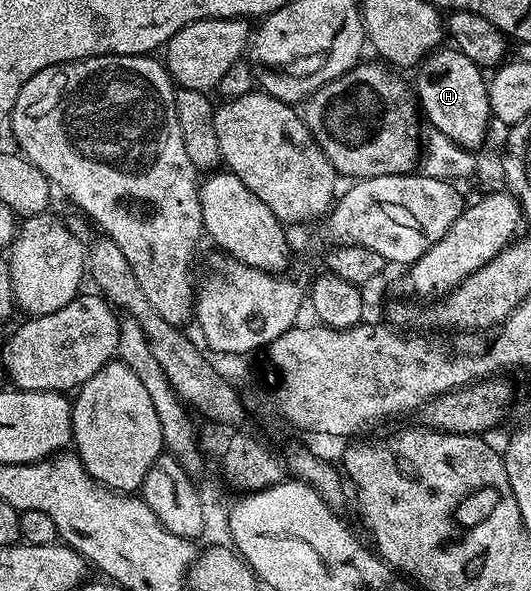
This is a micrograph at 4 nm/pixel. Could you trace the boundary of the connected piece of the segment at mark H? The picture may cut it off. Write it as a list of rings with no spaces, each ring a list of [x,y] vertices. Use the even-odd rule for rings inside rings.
[[[438,47],[416,66],[417,87],[415,97],[419,102],[424,120],[432,128],[442,132],[449,140],[470,151],[485,141],[485,132],[489,129],[489,87],[482,66],[471,63],[455,47]]]

